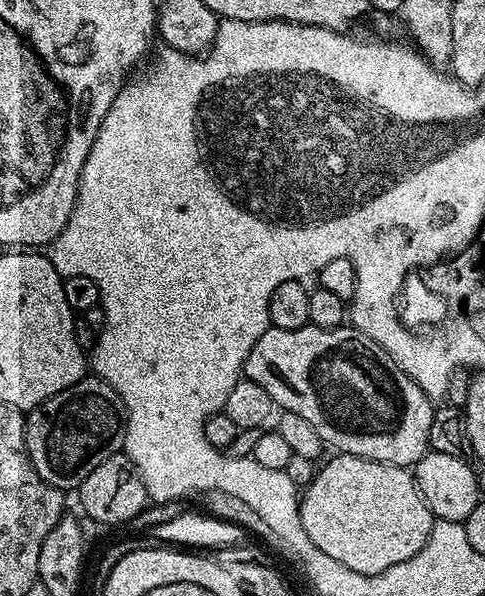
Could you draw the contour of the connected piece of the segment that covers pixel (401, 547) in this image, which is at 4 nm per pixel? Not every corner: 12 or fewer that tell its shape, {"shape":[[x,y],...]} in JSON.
{"shape":[[338,453],[298,516],[361,575],[415,557],[435,517],[413,474]]}

